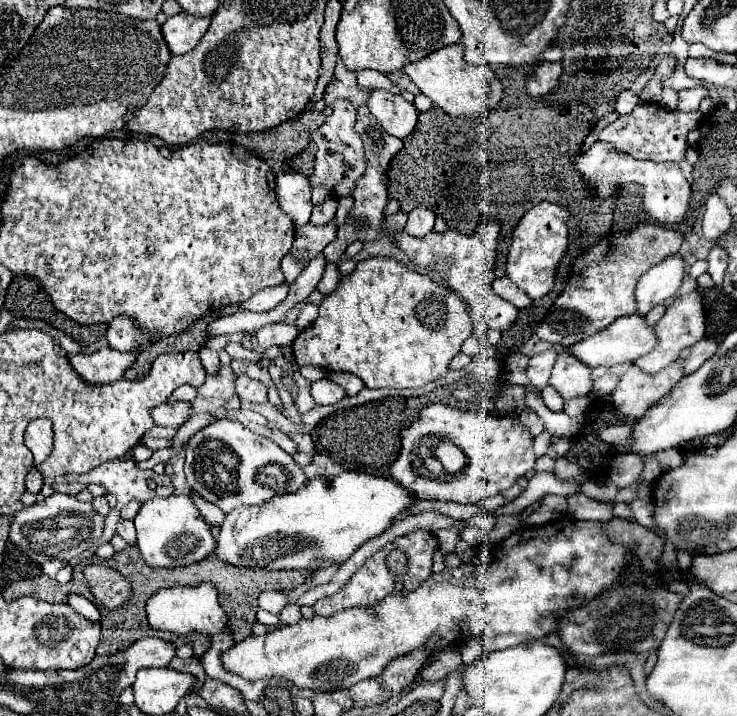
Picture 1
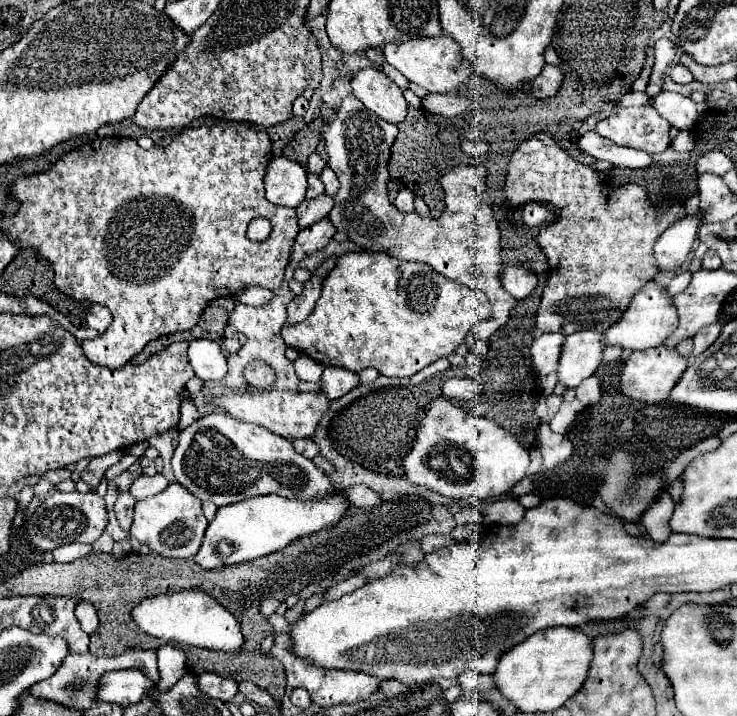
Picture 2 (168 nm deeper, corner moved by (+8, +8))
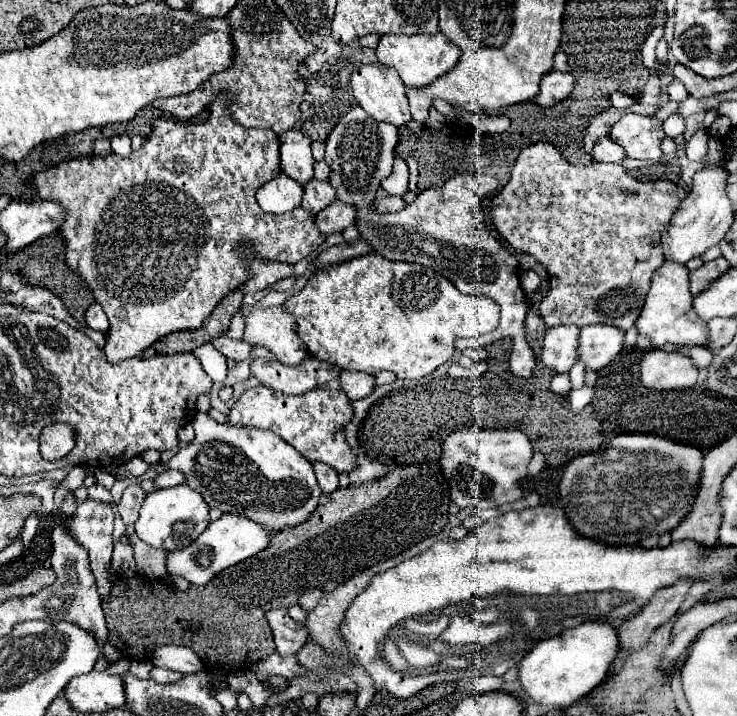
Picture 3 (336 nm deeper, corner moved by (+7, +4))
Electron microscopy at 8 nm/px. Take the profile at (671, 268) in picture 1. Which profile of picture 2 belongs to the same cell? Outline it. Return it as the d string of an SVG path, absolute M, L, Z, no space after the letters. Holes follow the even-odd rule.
M698 209L698 213L694 215L686 215L684 219L676 221L672 227L668 227L656 241L654 245L654 253L656 253L656 261L660 265L660 269L672 271L678 269L688 253L692 251L694 239L698 235L698 227L704 221L704 213L702 209Z

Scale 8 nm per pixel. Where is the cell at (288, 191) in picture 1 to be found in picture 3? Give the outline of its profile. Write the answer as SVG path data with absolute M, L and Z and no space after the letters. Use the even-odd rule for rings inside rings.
M279 173L273 181L267 181L257 191L257 203L269 213L287 213L301 205L303 187L289 175Z

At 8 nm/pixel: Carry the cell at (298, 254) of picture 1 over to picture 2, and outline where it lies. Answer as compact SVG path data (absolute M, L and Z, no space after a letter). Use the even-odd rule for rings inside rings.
M326 193L314 197L314 199L304 199L300 205L298 205L298 225L304 229L324 217L328 217L332 209L332 197L328 197Z

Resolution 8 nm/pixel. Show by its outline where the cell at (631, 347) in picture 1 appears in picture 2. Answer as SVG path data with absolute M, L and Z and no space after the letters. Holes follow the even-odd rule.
M648 281L642 285L642 289L636 293L632 299L632 305L624 313L624 319L620 319L612 329L604 331L604 343L606 345L620 345L628 349L648 349L648 347L658 347L672 335L672 329L678 327L678 311L668 295L666 287L658 285L656 281Z

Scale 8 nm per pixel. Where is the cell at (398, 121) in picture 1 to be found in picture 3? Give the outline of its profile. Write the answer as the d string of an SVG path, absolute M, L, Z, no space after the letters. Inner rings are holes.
M381 63L361 65L351 75L351 89L353 97L357 99L357 103L371 117L375 117L377 121L385 121L385 123L391 123L395 127L401 127L401 125L411 121L411 113L409 113L409 107L407 107L405 85L403 85L403 81L399 79L399 75L393 69L389 69L389 67L381 65Z

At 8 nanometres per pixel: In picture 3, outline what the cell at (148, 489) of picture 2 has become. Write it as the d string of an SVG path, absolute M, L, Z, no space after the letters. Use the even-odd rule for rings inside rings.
M167 469L167 471L159 473L159 475L153 479L153 483L155 483L155 489L165 489L165 487L175 487L175 485L185 483L185 477L183 477L183 473L179 473L179 471Z

